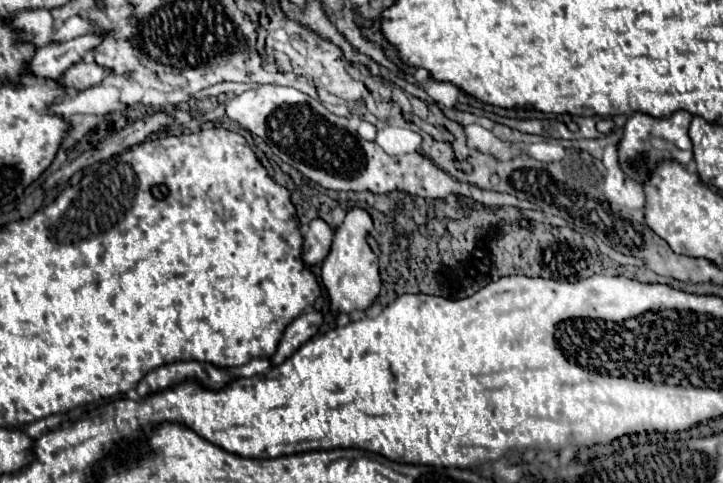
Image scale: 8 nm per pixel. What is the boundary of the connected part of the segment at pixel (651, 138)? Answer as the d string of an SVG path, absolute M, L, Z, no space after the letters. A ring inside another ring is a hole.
M676 111L668 119L654 119L644 113L634 113L628 117L624 125L624 135L618 143L618 163L620 169L624 171L626 177L634 179L638 185L644 185L652 171L662 163L662 161L678 161L680 165L690 163L690 153L692 153L692 141L688 137L688 127L690 127L692 115L688 111Z

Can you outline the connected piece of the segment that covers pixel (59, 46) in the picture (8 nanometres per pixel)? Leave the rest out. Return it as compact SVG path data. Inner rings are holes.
M80 35L66 43L48 43L44 47L38 47L26 65L28 73L40 79L58 79L70 65L78 63L82 55L90 53L98 41L100 37Z

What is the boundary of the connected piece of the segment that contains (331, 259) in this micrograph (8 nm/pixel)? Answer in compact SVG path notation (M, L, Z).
M364 209L348 211L342 227L334 235L330 255L322 263L322 283L330 297L332 315L340 313L350 315L354 311L366 311L380 295L382 279L380 279L378 257L372 253L370 245L366 243L366 233L370 231L370 225L372 225L370 215Z

